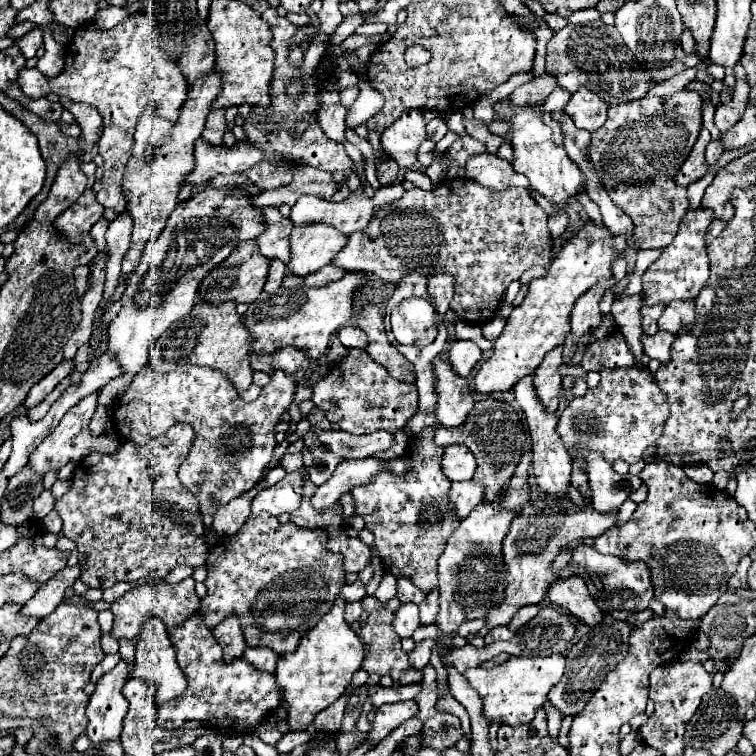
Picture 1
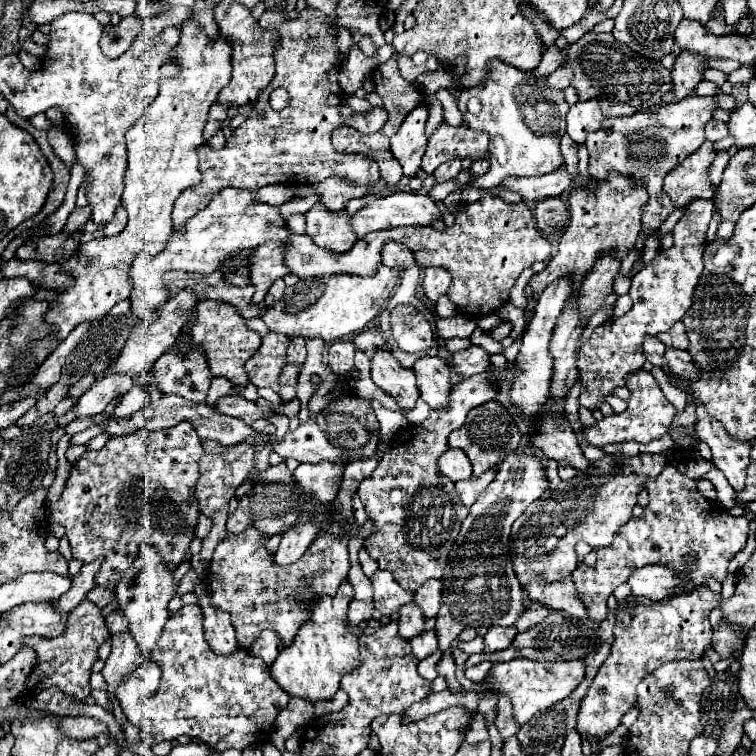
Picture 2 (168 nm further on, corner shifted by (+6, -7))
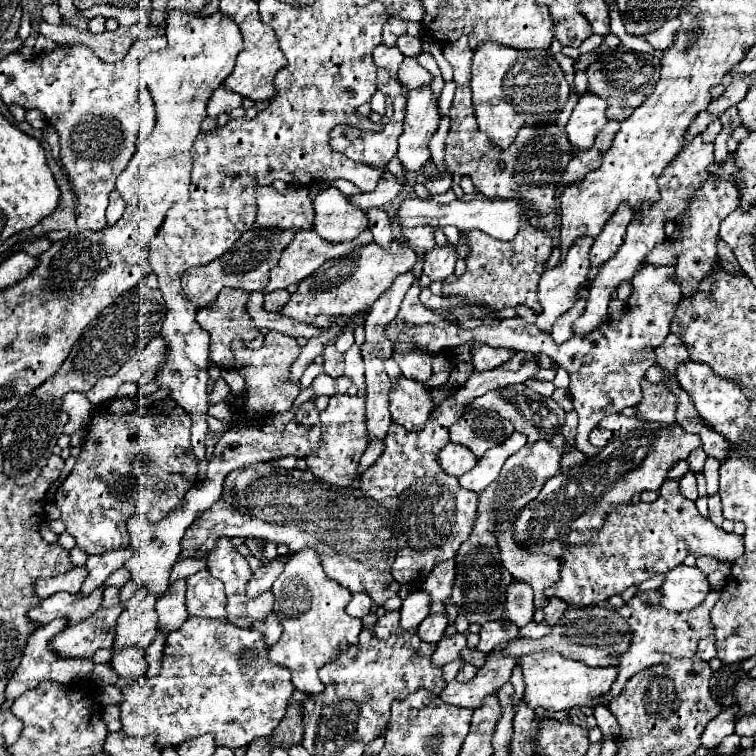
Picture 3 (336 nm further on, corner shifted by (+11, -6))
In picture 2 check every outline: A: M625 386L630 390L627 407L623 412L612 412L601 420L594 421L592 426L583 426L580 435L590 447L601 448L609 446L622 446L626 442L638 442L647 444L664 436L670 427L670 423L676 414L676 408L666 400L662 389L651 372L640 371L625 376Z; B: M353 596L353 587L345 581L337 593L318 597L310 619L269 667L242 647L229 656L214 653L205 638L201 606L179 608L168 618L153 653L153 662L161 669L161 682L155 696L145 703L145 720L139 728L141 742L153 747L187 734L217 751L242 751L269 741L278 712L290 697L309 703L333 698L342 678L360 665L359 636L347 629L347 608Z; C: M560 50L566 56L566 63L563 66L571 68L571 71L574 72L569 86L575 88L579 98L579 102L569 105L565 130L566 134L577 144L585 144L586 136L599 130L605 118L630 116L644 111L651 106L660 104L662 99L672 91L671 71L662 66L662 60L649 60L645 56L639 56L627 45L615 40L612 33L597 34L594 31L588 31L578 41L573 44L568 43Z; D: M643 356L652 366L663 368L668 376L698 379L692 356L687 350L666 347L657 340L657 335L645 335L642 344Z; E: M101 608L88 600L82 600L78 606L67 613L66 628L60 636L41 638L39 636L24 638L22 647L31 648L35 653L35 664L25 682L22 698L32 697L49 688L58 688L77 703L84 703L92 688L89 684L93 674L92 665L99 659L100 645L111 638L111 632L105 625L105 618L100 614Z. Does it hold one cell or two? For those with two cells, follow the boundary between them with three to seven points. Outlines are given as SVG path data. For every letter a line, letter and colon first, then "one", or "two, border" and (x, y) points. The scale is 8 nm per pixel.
A: one
B: two, border (269, 667), (271, 677), (290, 696)
C: two, border (579, 101), (595, 99), (600, 104), (601, 113), (605, 117)
D: two, border (667, 347), (662, 353), (662, 360), (663, 365), (672, 375)
E: one

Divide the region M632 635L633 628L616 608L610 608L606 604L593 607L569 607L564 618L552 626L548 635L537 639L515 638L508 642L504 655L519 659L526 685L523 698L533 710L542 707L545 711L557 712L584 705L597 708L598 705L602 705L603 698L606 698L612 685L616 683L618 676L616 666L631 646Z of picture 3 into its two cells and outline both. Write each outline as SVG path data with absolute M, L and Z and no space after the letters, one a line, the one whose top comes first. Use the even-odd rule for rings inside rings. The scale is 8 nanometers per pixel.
M606 604L593 607L569 607L564 618L552 626L548 635L537 639L515 638L508 642L504 655L520 659L522 655L551 650L565 658L586 663L589 667L618 666L620 658L631 646L632 635L633 628L616 608L610 608Z
M540 651L531 653L529 655L522 655L519 659L520 667L525 683L524 697L529 707L537 709L542 707L545 711L565 711L572 709L572 707L587 706L597 708L602 705L603 698L610 693L612 685L616 683L618 670L616 666L611 667L589 667L586 663L581 661L574 661L574 659L565 658L560 653L550 651Z

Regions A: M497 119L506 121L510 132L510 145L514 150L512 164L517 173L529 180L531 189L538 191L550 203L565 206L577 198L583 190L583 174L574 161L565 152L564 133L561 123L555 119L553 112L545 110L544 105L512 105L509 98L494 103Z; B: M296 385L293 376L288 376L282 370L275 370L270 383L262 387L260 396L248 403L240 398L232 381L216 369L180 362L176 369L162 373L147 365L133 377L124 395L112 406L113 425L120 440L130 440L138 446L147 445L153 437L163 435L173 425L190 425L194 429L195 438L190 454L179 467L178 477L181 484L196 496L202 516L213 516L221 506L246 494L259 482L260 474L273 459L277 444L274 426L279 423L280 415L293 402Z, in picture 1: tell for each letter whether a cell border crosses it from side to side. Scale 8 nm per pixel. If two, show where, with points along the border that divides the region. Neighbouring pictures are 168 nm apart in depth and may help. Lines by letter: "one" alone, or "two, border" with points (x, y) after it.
A: one
B: one

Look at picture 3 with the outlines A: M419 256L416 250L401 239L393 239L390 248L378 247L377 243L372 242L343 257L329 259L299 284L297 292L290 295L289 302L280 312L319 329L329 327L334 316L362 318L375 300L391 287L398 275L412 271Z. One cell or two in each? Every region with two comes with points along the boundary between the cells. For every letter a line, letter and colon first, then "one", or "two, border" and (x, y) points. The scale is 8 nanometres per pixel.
A: one

